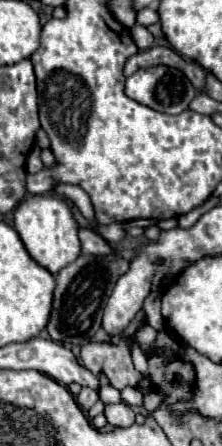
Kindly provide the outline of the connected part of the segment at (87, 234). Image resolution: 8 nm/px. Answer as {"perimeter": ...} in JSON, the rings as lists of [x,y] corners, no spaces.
{"perimeter":[[[79,227],[79,241],[83,255],[109,255],[109,251],[117,251],[109,241],[105,241],[97,231],[89,227]]]}

